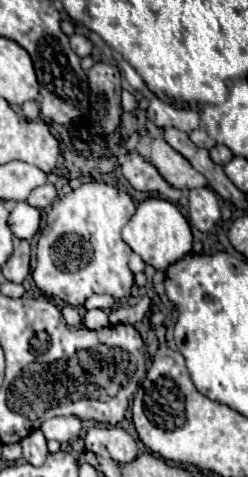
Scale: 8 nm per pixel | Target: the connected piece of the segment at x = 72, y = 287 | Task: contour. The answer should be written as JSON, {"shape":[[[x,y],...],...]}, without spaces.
{"shape":[[[90,181],[70,191],[62,199],[52,203],[44,229],[40,231],[38,249],[36,249],[36,269],[32,273],[34,283],[46,295],[60,297],[68,305],[84,305],[86,299],[94,293],[106,293],[114,299],[130,297],[134,285],[134,273],[128,267],[130,247],[122,241],[122,227],[130,221],[130,215],[136,211],[136,202],[126,193],[104,181]]]}

